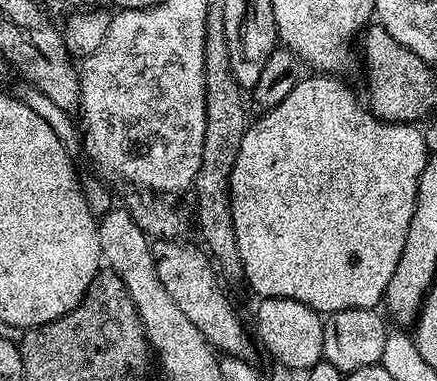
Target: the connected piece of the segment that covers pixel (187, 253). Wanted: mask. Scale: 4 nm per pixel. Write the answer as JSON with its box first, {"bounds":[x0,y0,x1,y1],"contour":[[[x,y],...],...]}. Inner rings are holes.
{"bounds":[153,240,254,359],"contour":[[[158,240],[153,243],[154,267],[156,276],[160,276],[160,284],[164,284],[164,292],[176,302],[177,307],[192,320],[206,337],[215,351],[232,358],[253,359],[254,346],[234,311],[228,295],[222,291],[218,283],[219,271],[205,249],[197,250],[194,246],[185,246],[182,240]]]}

